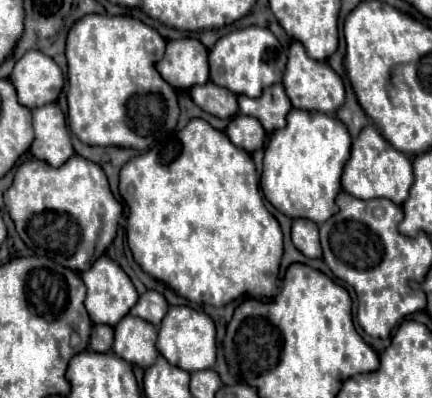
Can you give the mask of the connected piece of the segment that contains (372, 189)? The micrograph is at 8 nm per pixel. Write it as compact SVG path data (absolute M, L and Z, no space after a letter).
M374 125L364 127L358 139L352 143L352 155L342 173L342 189L356 199L386 197L396 205L402 205L408 197L412 181L414 181L414 173L412 173L410 157L394 149Z

